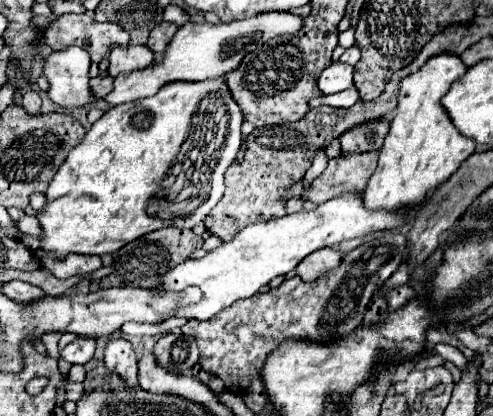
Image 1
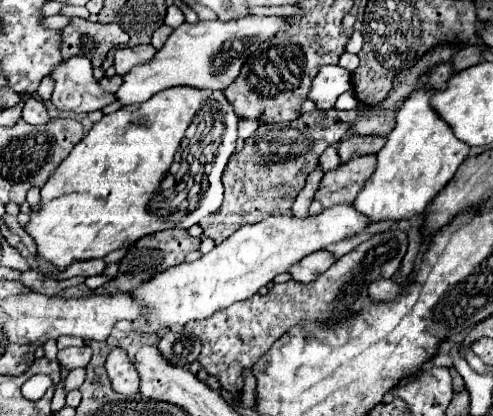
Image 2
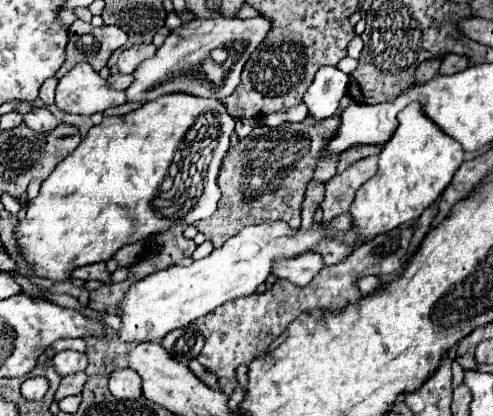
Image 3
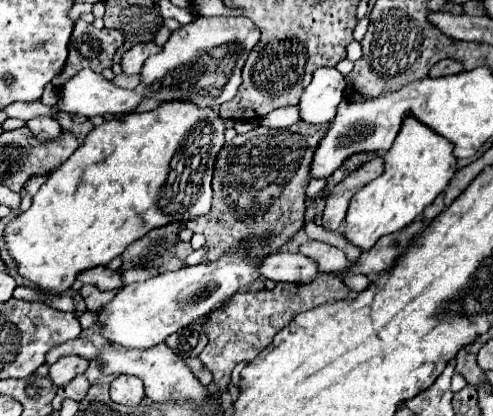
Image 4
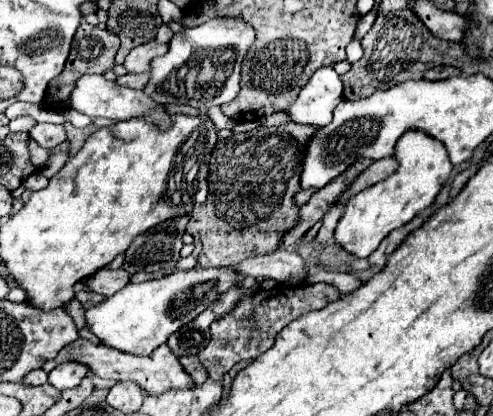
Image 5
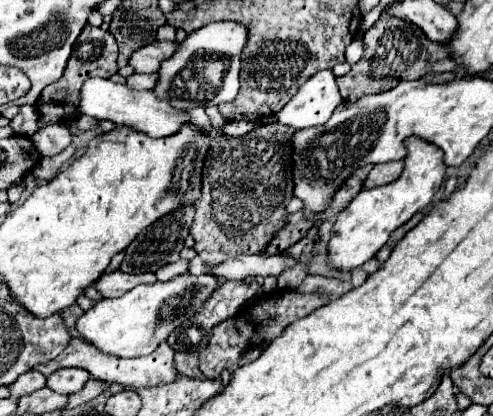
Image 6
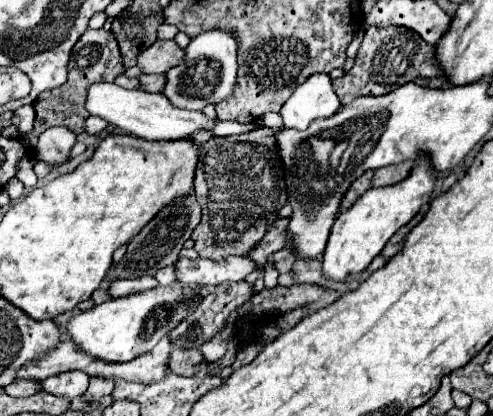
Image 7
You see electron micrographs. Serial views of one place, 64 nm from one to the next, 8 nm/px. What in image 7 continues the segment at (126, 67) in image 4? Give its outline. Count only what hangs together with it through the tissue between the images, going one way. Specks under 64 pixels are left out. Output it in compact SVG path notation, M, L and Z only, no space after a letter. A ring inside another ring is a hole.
M156 40L150 48L138 54L136 66L144 74L164 74L184 60L184 50L174 40Z

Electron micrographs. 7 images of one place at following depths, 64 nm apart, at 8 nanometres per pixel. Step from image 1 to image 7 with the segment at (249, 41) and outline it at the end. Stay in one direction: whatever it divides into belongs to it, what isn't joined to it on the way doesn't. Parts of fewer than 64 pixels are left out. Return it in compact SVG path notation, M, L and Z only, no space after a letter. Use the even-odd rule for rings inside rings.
M210 28L194 36L186 48L186 60L176 64L166 72L166 84L162 94L176 106L184 110L202 110L208 104L218 104L232 96L236 88L238 72L238 36L236 32L226 32L220 28ZM212 66L212 70L208 68Z

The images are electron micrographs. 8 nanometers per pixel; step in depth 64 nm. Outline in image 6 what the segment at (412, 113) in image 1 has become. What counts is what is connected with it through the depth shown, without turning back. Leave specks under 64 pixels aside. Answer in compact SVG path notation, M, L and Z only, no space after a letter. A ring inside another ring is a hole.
M410 136L404 140L408 148L408 156L404 158L402 174L384 186L376 186L372 190L362 190L336 218L332 228L332 238L328 242L330 248L330 262L338 270L354 270L366 260L374 258L374 254L386 244L390 232L398 226L406 224L416 212L426 208L434 194L440 190L446 174L446 164L442 158L440 148L420 140L418 136Z

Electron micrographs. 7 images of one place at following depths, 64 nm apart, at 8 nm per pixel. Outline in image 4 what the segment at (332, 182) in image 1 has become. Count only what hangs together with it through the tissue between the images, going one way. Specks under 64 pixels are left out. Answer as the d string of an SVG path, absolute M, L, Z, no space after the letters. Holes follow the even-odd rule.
M382 156L372 158L370 162L362 164L360 168L356 168L354 172L350 172L338 186L336 190L332 190L326 198L326 208L322 212L322 226L328 230L338 230L346 212L348 212L348 204L352 200L352 196L366 186L370 180L378 178L384 172L384 160Z

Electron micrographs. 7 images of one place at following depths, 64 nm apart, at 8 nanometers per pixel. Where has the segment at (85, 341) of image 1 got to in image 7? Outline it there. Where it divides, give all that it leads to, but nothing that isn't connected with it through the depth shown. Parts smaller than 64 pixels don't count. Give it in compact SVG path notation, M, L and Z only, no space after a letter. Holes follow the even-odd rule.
M62 372L60 376L52 376L42 382L42 388L54 396L64 396L64 398L76 398L82 396L88 388L88 374L84 372Z

